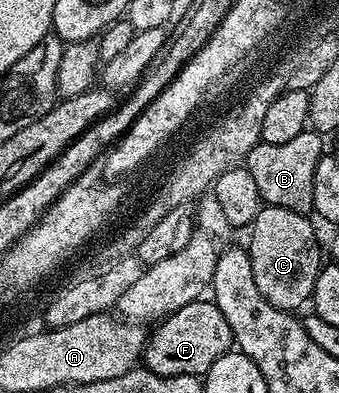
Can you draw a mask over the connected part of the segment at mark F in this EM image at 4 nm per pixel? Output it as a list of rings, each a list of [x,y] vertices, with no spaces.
[[[198,299],[170,313],[148,334],[143,352],[144,368],[160,377],[191,375],[201,377],[223,354],[234,348],[233,332],[223,319],[223,311],[211,299]]]

